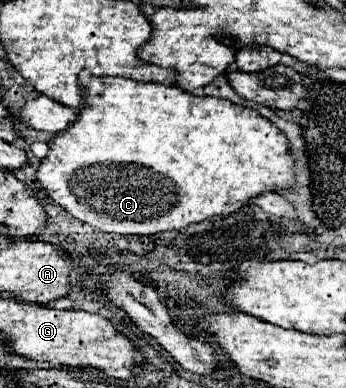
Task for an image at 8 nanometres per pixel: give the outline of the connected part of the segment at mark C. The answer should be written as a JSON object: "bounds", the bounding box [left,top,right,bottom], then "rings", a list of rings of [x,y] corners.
{"bounds":[37,72,297,234],"rings":[[[87,72],[79,76],[79,84],[85,88],[85,102],[83,108],[77,114],[75,124],[57,134],[55,140],[51,142],[51,152],[49,156],[41,162],[37,170],[37,180],[41,186],[47,190],[47,194],[61,204],[67,212],[71,212],[77,220],[83,220],[91,224],[97,230],[103,232],[115,232],[115,234],[157,234],[165,230],[183,230],[189,224],[203,222],[211,216],[227,216],[233,214],[241,208],[249,206],[249,200],[267,194],[267,192],[277,192],[283,188],[293,188],[297,184],[295,180],[295,156],[289,150],[289,140],[287,136],[267,118],[263,118],[257,110],[245,108],[239,104],[233,104],[223,98],[213,98],[213,96],[193,96],[191,92],[185,92],[177,86],[169,84],[155,84],[155,82],[137,82],[137,80],[127,80],[127,78],[93,78]]]}

